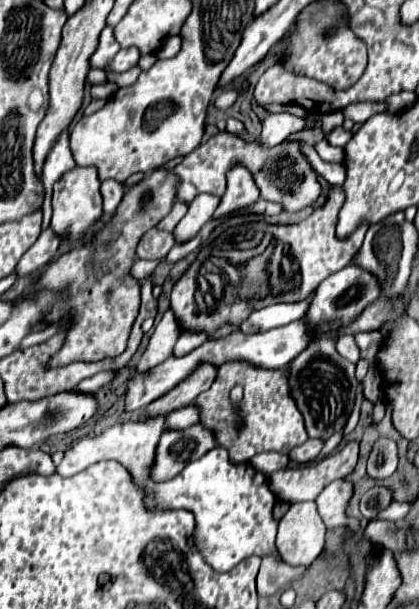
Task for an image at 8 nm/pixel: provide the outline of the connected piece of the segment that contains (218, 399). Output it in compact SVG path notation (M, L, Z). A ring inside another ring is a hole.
M239 362L223 364L223 368L217 370L213 386L197 396L195 406L199 408L199 424L215 434L215 442L229 452L229 460L233 464L249 462L255 454L265 450L289 454L295 446L301 446L309 438L303 416L289 394L287 372L263 370ZM235 384L243 388L243 402L240 402L237 410L233 410L229 402L229 392ZM239 420L244 425L241 430L236 428Z

